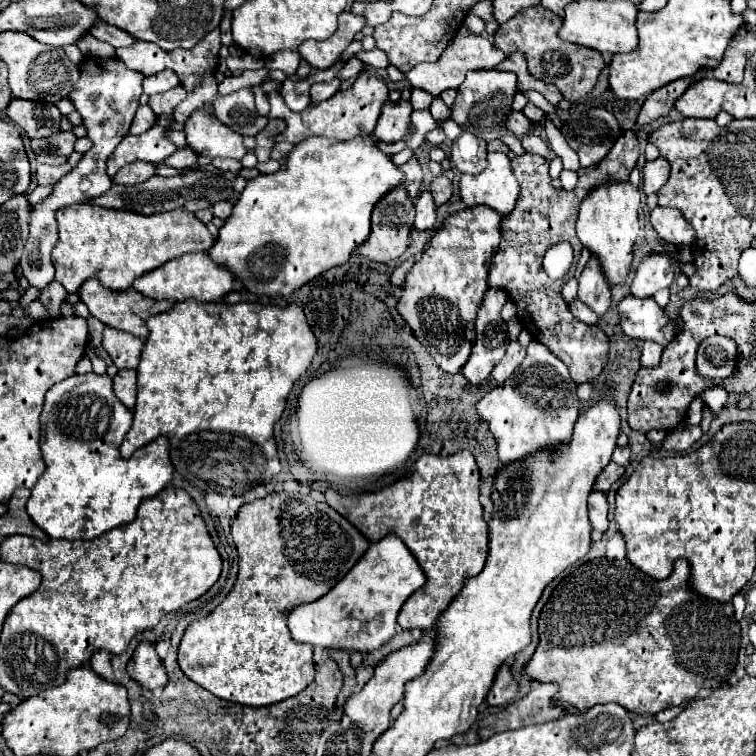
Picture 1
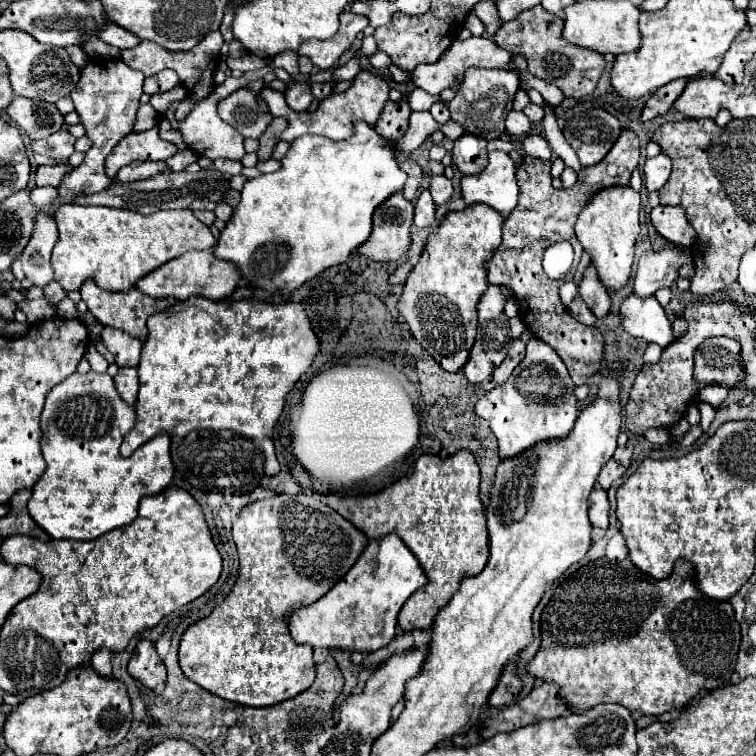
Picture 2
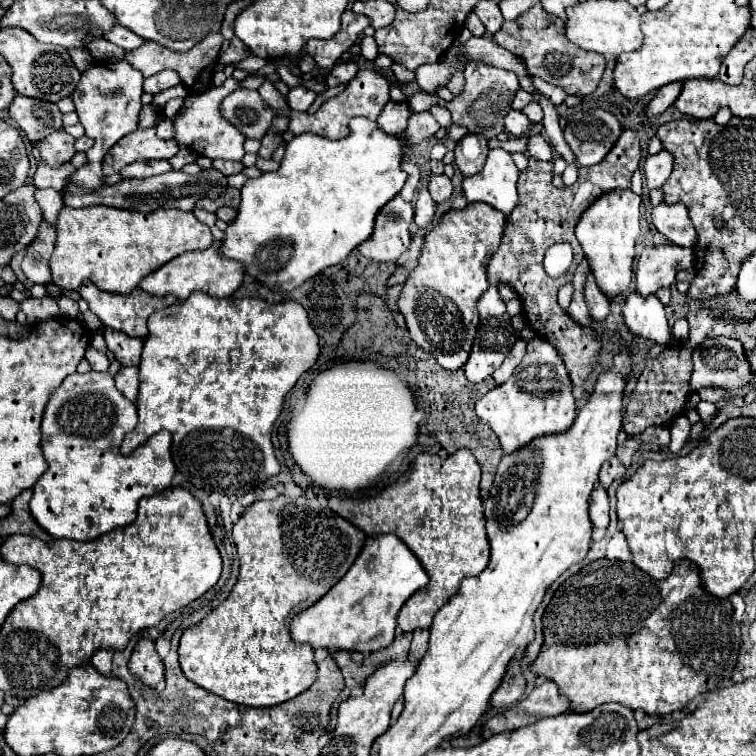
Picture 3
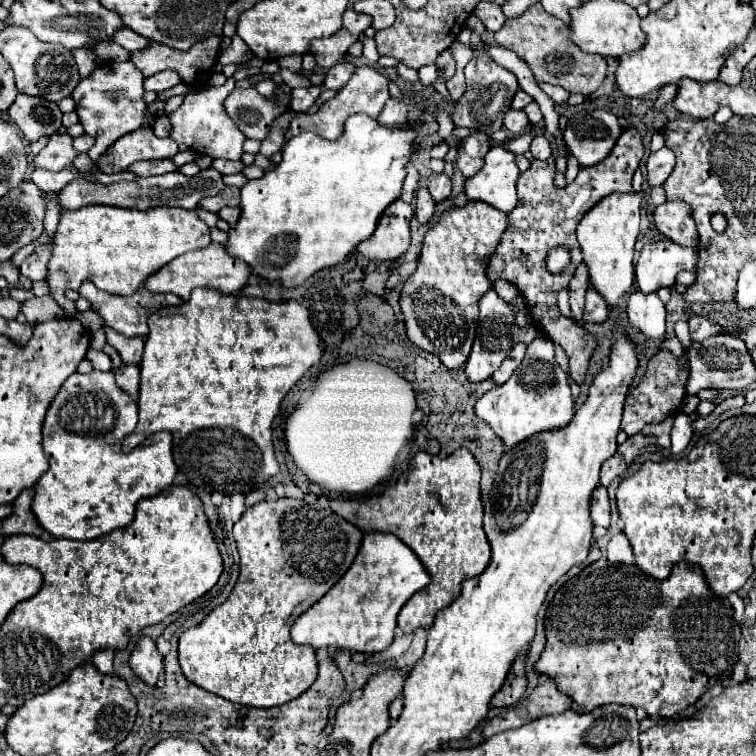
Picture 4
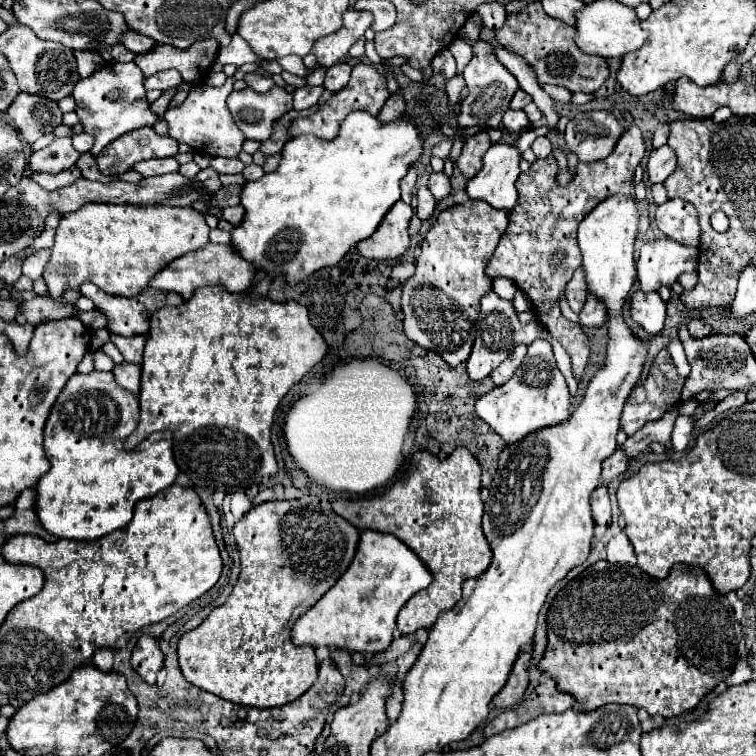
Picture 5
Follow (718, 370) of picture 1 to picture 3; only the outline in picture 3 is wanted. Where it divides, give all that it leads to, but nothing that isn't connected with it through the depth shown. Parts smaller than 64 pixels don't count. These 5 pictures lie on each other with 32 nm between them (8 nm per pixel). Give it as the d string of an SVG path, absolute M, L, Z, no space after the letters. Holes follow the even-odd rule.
M716 336L716 338L706 338L702 344L698 344L692 350L692 378L690 378L690 392L698 392L700 388L742 388L752 382L752 368L750 362L744 354L744 346L740 340L726 338L726 336Z

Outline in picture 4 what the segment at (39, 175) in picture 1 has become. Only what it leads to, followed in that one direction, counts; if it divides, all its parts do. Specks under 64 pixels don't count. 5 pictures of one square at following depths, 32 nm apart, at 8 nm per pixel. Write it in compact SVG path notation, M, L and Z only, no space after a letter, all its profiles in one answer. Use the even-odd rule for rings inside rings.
M74 166L64 168L60 172L44 172L44 170L34 170L32 172L32 182L40 188L44 188L44 192L58 192L60 188L64 188L66 184L70 184L72 180L78 178L78 170Z

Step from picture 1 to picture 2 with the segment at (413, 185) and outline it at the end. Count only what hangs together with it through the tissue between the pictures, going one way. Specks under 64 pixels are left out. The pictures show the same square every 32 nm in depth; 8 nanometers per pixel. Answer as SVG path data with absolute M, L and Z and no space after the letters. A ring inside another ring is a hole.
M404 160L400 164L400 168L408 174L408 180L406 180L404 188L402 188L404 198L412 202L414 196L416 196L416 192L418 192L418 188L420 188L420 182L422 182L422 168L414 160Z

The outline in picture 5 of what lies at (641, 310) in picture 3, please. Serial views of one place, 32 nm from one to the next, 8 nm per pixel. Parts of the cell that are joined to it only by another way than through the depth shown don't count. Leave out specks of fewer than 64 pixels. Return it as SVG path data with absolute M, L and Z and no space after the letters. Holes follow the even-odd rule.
M636 290L630 298L630 316L638 322L650 336L656 336L666 318L666 304L658 292Z

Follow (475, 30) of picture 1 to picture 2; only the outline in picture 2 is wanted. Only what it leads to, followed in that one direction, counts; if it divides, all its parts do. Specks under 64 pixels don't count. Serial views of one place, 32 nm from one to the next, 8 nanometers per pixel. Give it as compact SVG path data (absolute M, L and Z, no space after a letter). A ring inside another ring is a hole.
M470 12L470 16L466 18L464 26L466 26L474 36L484 36L484 24L482 24L482 20L480 20L474 12Z

